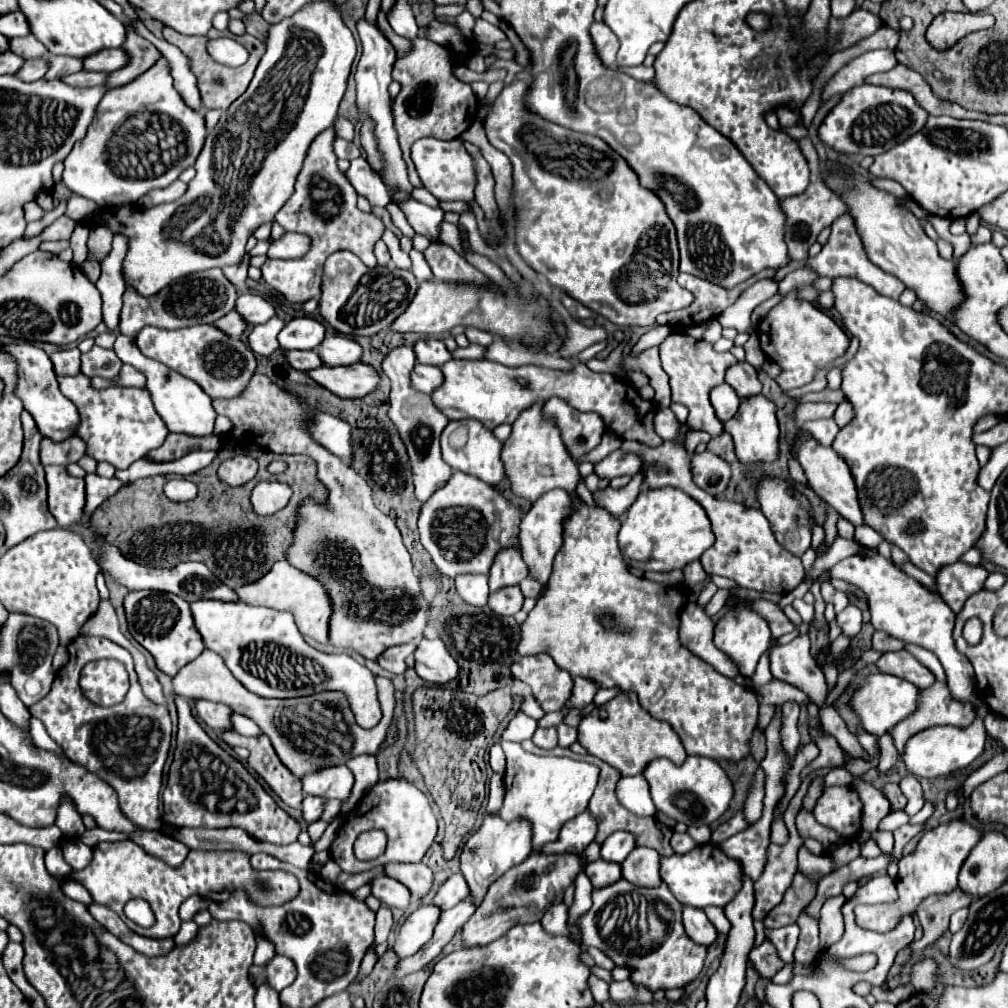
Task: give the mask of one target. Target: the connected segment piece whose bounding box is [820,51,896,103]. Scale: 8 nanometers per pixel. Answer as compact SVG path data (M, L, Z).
M866 51L860 57L846 63L842 69L838 69L822 87L820 101L826 103L830 97L838 95L842 97L852 87L858 87L866 81L866 77L882 71L890 71L896 65L894 51Z

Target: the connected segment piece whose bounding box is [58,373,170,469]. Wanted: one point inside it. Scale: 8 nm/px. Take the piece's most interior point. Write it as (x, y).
(119, 424)

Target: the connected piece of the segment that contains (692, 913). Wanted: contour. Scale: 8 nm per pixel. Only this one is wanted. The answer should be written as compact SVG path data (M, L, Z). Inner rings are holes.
M684 907L684 929L688 937L700 945L712 945L714 939L718 937L716 927L708 921L702 909L696 907Z

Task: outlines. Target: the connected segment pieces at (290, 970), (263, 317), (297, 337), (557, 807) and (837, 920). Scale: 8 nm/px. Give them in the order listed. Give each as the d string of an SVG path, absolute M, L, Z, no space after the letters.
M276 955L266 967L250 967L250 979L254 985L260 985L260 981L268 981L270 987L274 987L276 991L282 991L284 987L292 985L292 981L296 979L296 967L288 957Z
M246 293L246 295L240 295L238 301L236 301L236 311L250 323L250 325L258 325L258 323L266 323L268 319L272 319L276 315L274 311L274 305L256 295L256 293Z
M298 317L286 323L286 327L278 335L278 341L280 347L286 351L316 349L324 337L326 337L326 327L320 321L312 317Z
M500 741L500 745L506 753L506 795L500 817L506 821L528 819L532 825L532 847L534 851L540 851L540 847L558 839L558 833L566 821L586 811L600 771L596 765L570 757L536 757L524 751L518 743Z
M842 895L826 900L820 912L819 939L821 950L838 942L844 933L844 919L841 908L847 899Z

